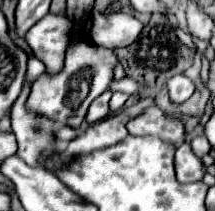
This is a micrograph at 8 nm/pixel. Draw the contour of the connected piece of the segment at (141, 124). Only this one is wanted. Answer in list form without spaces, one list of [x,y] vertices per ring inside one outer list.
[[[157,106],[131,118],[131,122],[127,122],[127,130],[133,136],[157,136],[175,146],[183,140],[183,122],[179,118],[167,118]]]

